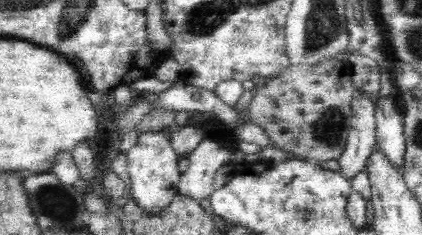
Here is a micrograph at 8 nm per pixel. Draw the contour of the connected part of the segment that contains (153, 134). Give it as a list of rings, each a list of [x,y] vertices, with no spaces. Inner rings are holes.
[[[162,130],[145,132],[126,154],[126,170],[129,174],[131,193],[142,209],[159,209],[174,196],[179,185],[181,170],[176,152]]]

